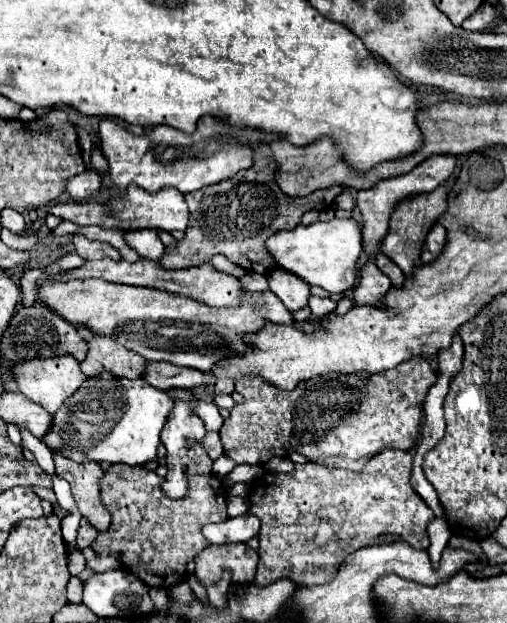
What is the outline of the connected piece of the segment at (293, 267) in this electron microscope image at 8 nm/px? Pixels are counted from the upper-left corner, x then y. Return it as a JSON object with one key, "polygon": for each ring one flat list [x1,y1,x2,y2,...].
{"polygon":[[335,217,330,221,318,221,314,225,296,225,290,231,274,233,272,239,266,241,266,249,278,269,294,273,308,285,318,285,328,293,344,293,354,287,358,277,356,273,358,273,358,257,362,253,362,233,360,233,360,225,353,218]]}

